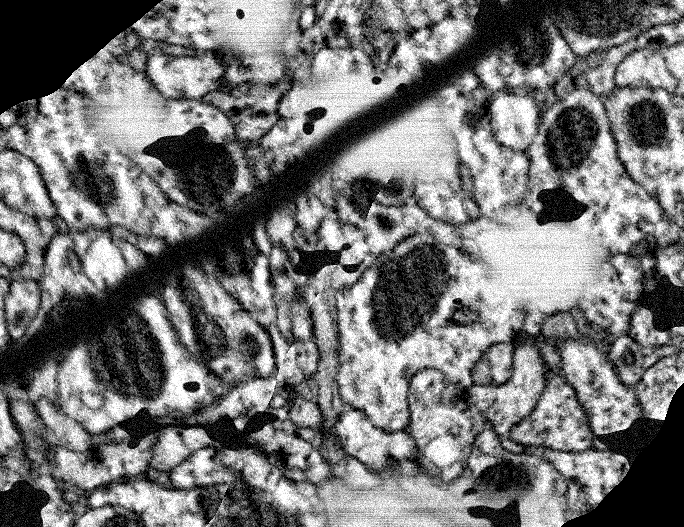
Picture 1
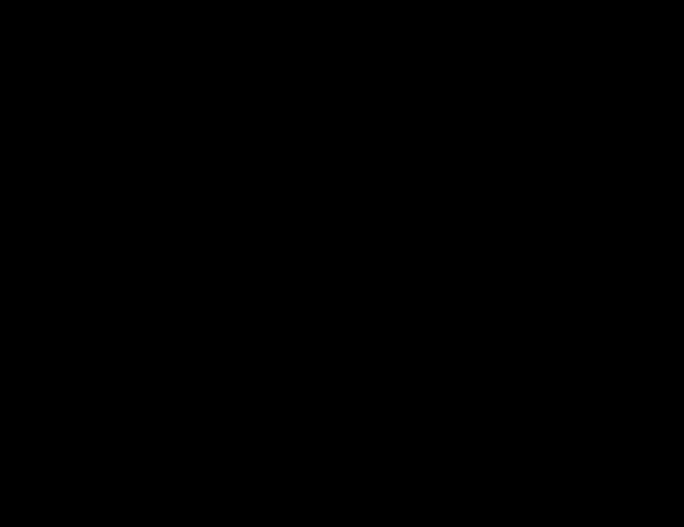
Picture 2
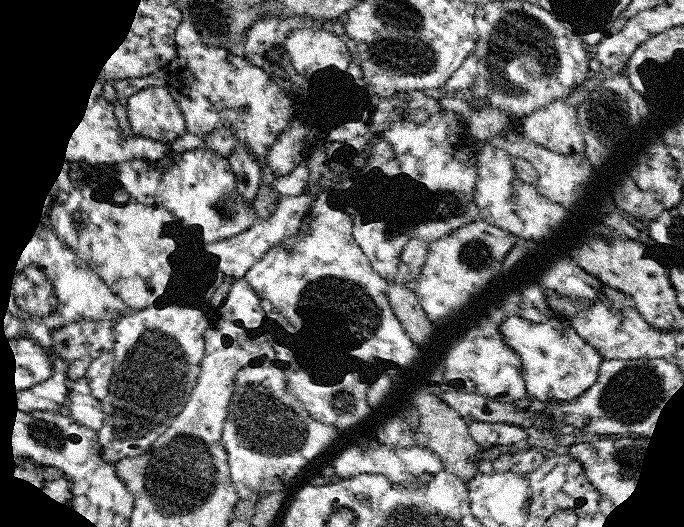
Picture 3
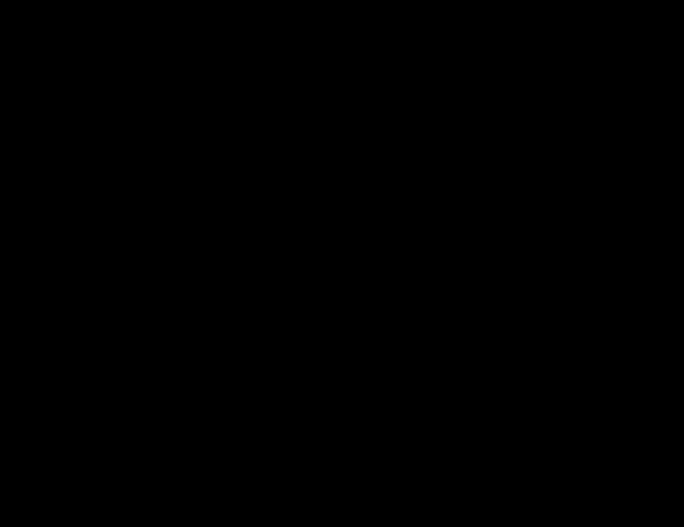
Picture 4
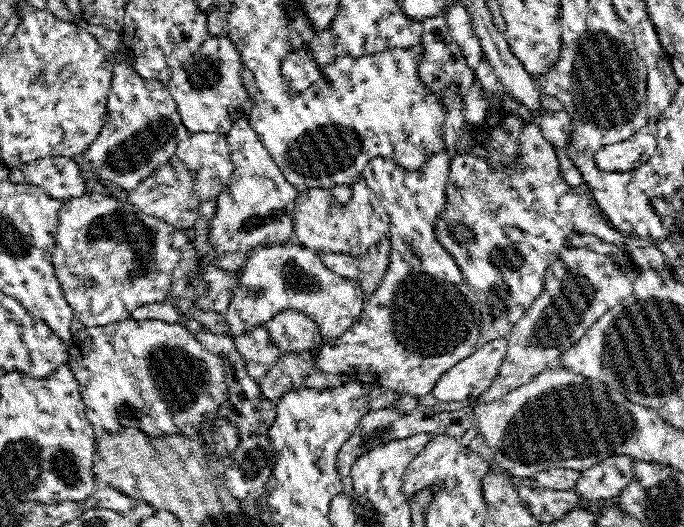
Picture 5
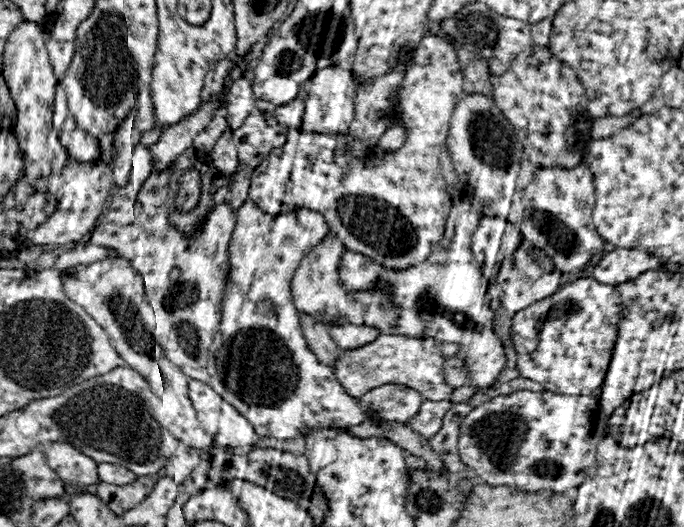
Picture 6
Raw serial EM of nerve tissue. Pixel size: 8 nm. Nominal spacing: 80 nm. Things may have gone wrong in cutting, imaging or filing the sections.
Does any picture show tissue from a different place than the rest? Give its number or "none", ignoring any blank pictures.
none

